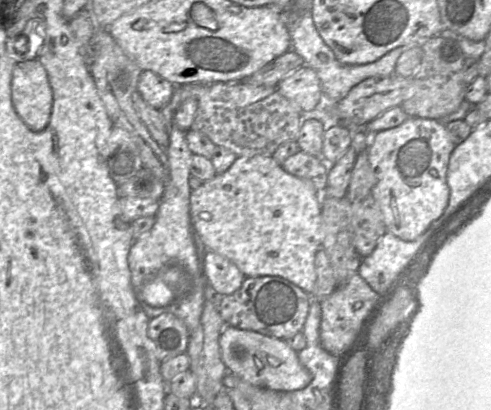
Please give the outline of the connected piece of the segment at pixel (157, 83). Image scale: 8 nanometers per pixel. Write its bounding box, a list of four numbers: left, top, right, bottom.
[137,71,176,110]

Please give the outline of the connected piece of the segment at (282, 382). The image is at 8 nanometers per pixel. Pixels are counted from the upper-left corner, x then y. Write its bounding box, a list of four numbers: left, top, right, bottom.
[219,325,312,392]

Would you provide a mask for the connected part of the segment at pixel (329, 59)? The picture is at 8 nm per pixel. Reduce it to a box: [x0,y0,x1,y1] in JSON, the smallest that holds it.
[285,6,406,125]

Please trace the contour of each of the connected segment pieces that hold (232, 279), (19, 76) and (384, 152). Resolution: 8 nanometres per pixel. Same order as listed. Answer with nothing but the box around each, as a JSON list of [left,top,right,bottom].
[[203,250,246,296],[12,60,53,131],[368,117,456,241]]

